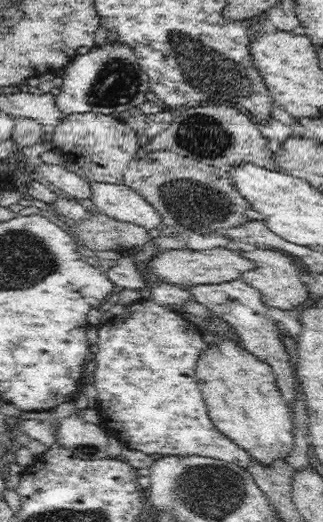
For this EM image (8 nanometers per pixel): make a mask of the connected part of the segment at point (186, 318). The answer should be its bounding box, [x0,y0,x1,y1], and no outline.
[91,281,251,469]

